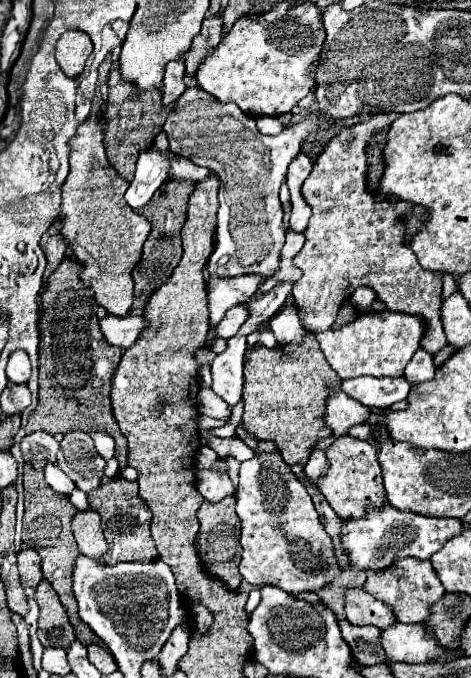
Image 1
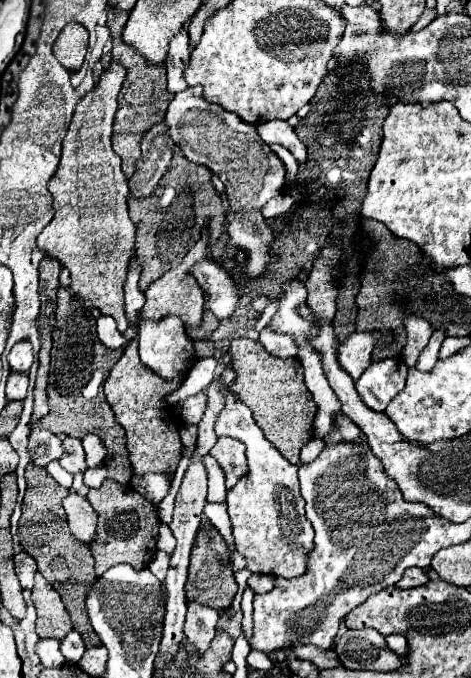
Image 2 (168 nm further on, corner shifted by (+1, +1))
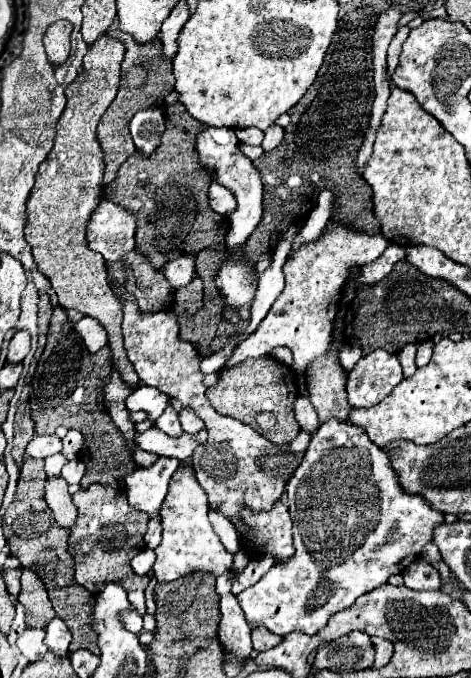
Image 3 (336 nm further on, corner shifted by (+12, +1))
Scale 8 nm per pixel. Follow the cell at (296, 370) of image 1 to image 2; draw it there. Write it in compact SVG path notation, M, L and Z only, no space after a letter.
M241 337L231 339L229 361L237 371L233 391L245 405L249 405L253 419L263 429L265 437L279 449L279 453L283 453L283 457L287 457L287 461L297 465L301 447L313 439L313 419L317 413L317 405L305 387L303 367L299 359L275 357L267 353L259 341Z

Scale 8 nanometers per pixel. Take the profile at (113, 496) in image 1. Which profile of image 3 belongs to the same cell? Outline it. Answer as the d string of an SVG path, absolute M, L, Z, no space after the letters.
M90 485L88 489L80 489L74 497L74 505L78 507L78 519L70 527L68 543L74 545L80 537L88 537L94 541L94 549L90 555L82 557L76 555L76 583L82 585L88 593L100 593L106 583L122 583L126 591L132 589L146 589L150 579L136 575L130 567L130 561L136 553L144 549L144 533L148 527L148 513L140 513L128 505L124 491L104 487L104 485Z

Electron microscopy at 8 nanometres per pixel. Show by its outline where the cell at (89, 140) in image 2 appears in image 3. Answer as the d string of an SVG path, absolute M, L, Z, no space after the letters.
M102 33L88 49L82 61L82 71L66 87L66 109L58 119L58 133L48 157L40 163L32 195L26 201L28 221L24 227L26 241L32 247L38 271L46 275L64 309L76 309L82 315L94 317L108 333L112 363L132 389L140 387L140 379L126 357L122 343L122 303L114 297L104 267L104 257L88 249L86 221L102 199L104 161L96 139L96 127L114 101L120 85L120 65L124 61L124 43Z

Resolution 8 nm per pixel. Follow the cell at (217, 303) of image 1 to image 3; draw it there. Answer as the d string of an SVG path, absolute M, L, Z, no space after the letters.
M182 255L174 261L168 261L164 267L162 267L162 273L166 275L166 279L172 283L172 287L184 287L192 281L194 277L194 257L188 257L188 255Z

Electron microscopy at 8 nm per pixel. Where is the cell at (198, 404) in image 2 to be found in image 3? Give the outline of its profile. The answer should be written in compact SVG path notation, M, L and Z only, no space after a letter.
M190 409L180 411L180 423L186 433L198 433L204 429L204 421L200 421L200 417L196 417Z

